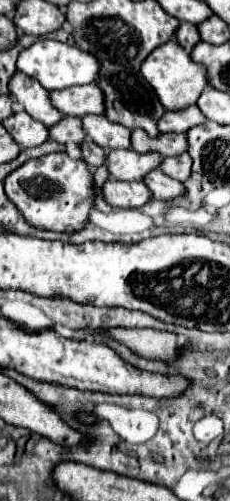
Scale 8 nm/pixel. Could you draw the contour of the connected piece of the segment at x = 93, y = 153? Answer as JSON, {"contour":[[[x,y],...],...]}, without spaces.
{"contour":[[[85,139],[79,147],[81,147],[81,159],[83,159],[89,167],[99,167],[99,165],[103,165],[103,161],[105,161],[105,151],[103,151],[99,145],[95,145],[91,139]]]}

